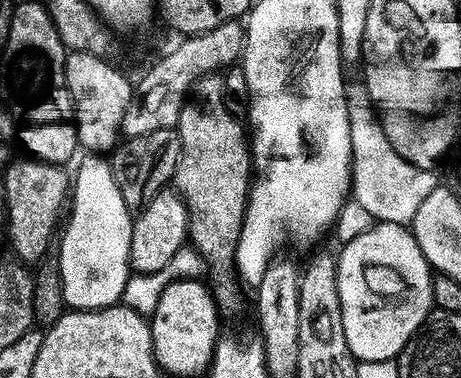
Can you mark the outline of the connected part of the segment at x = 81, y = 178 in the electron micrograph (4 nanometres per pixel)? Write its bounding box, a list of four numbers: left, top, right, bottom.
[58,153,133,311]

